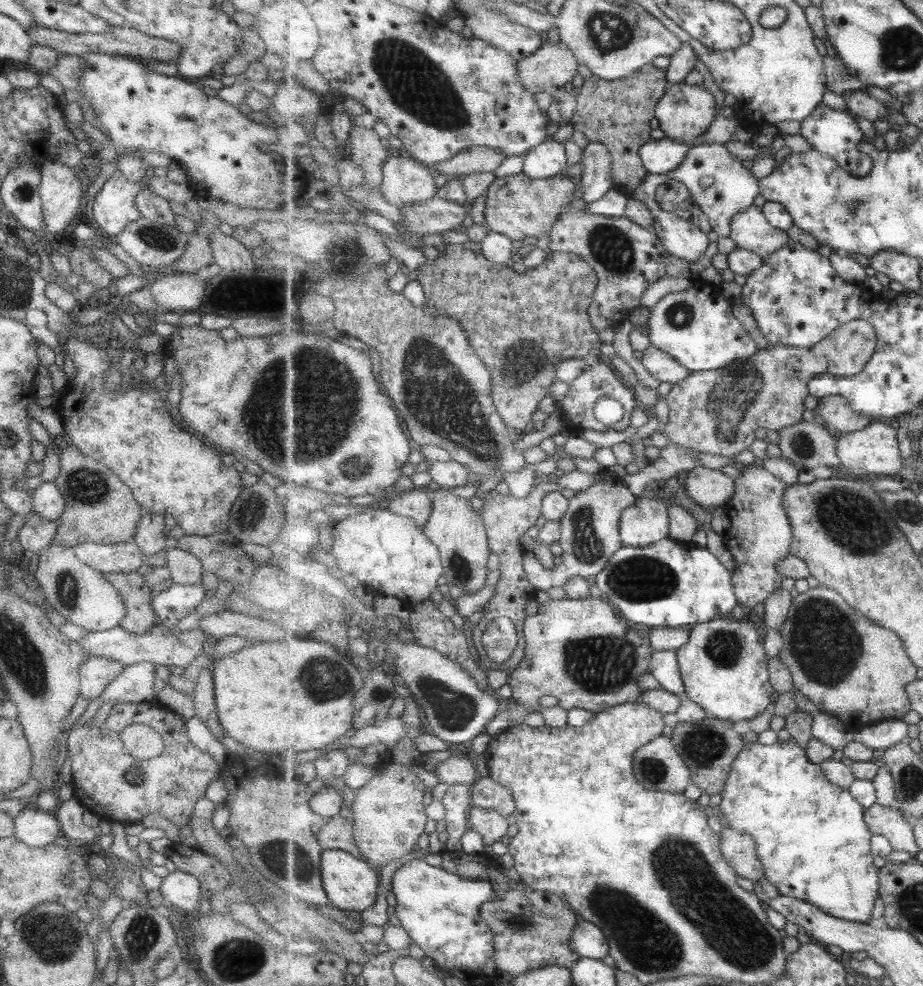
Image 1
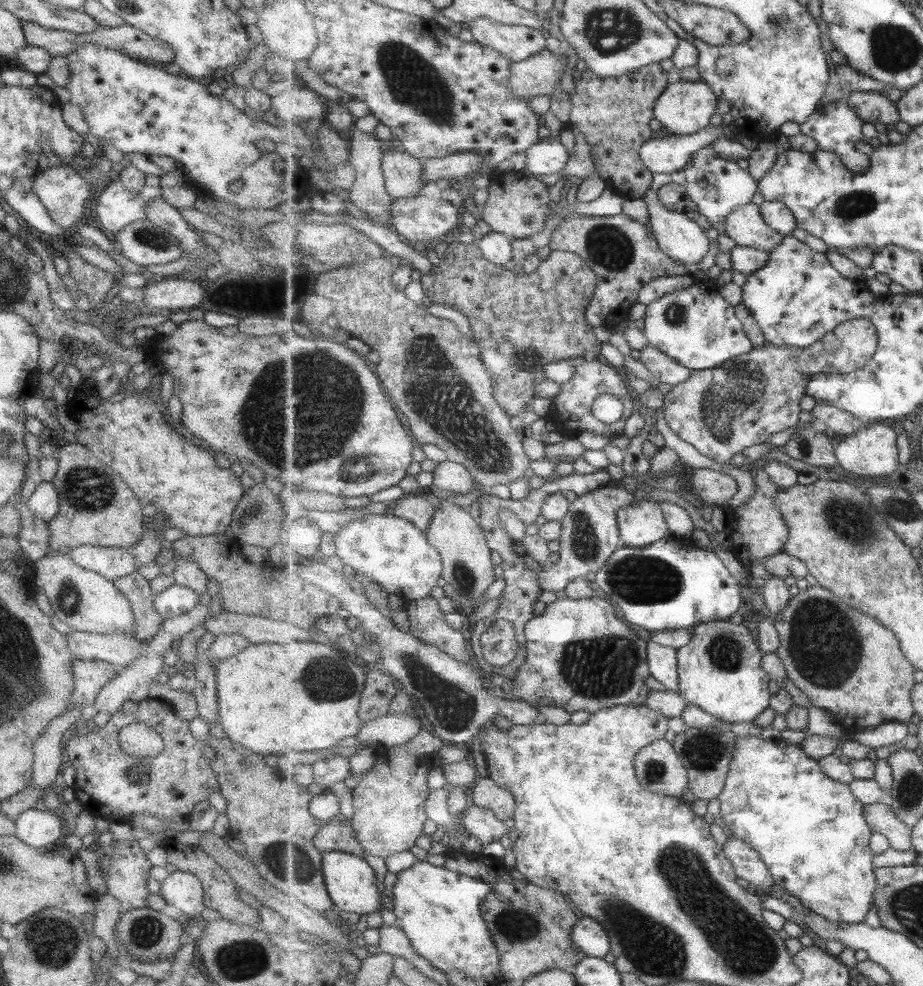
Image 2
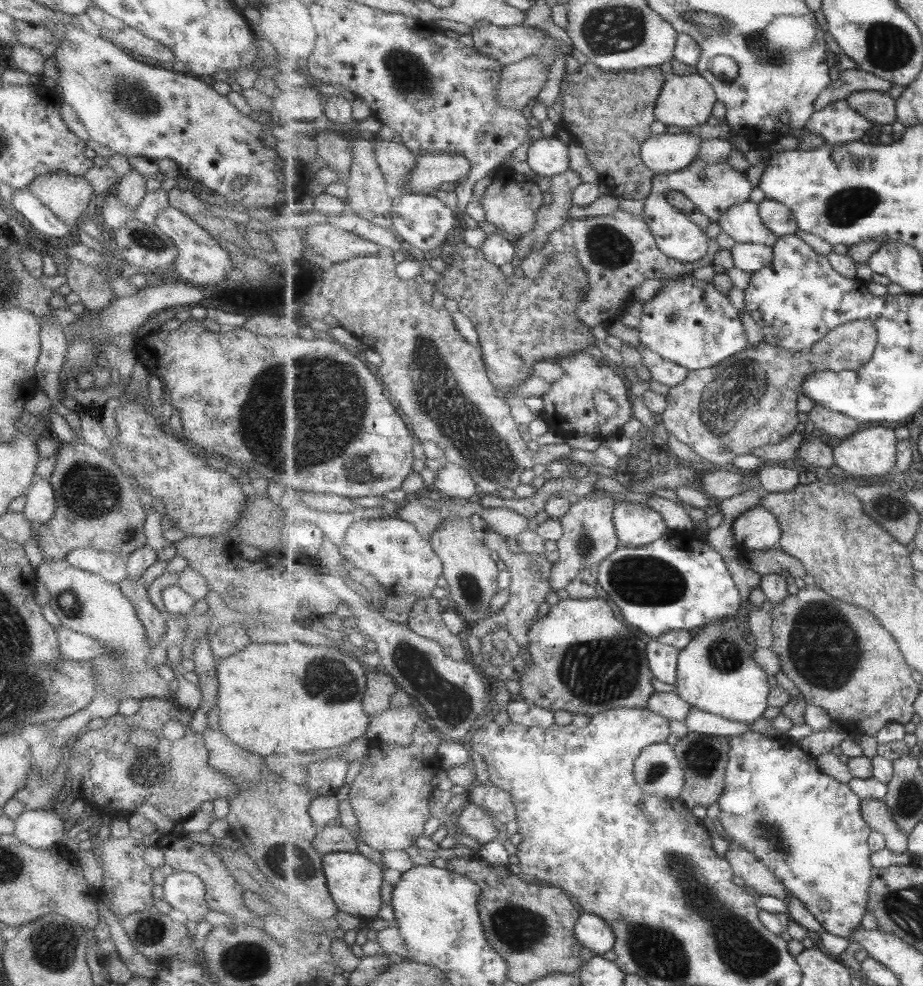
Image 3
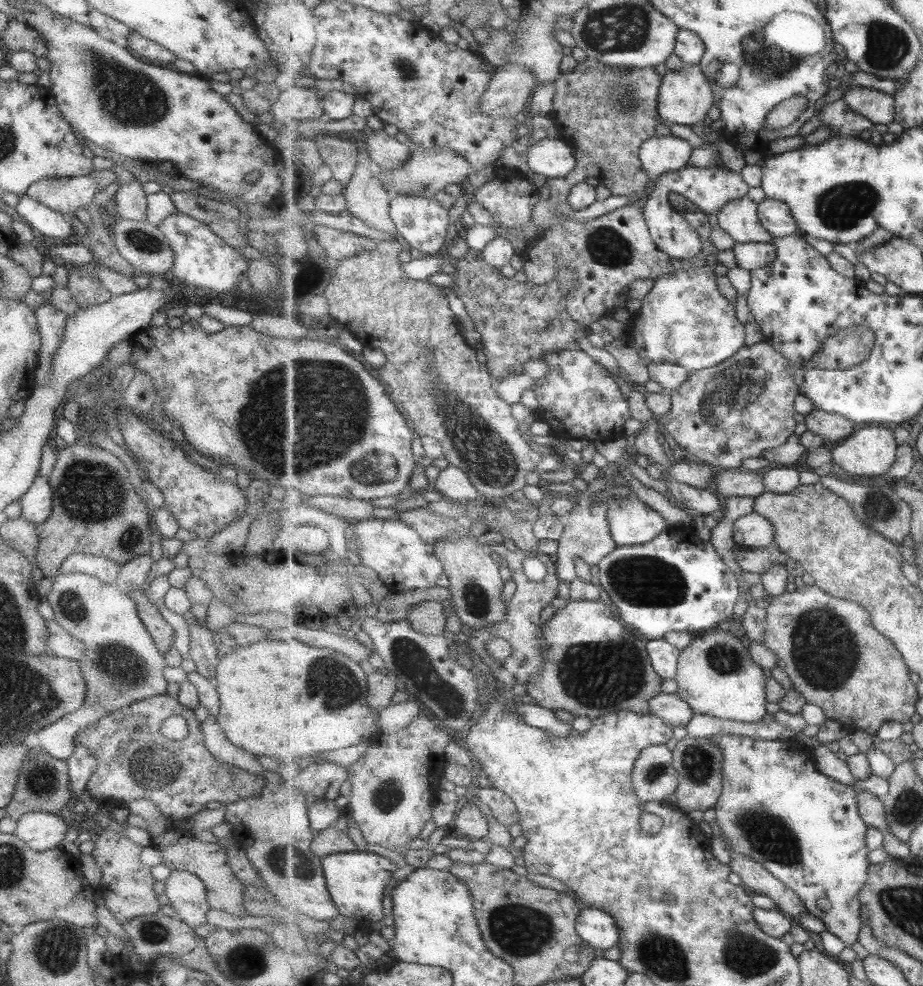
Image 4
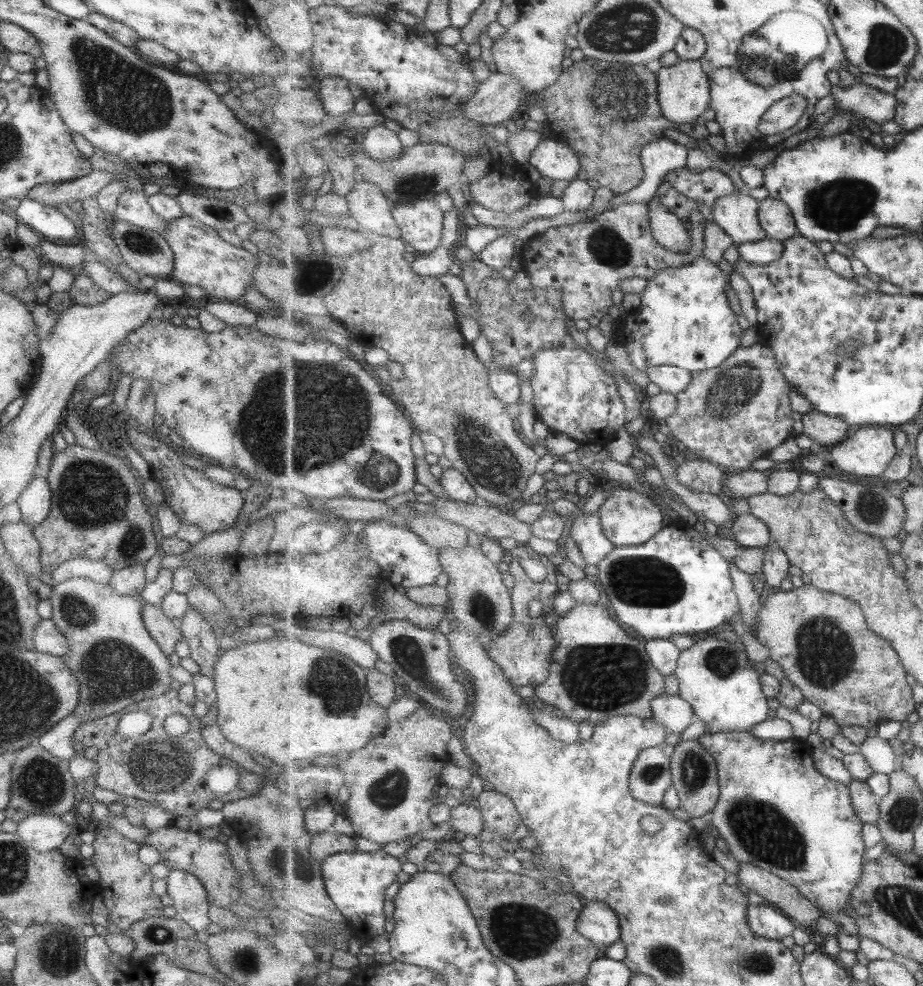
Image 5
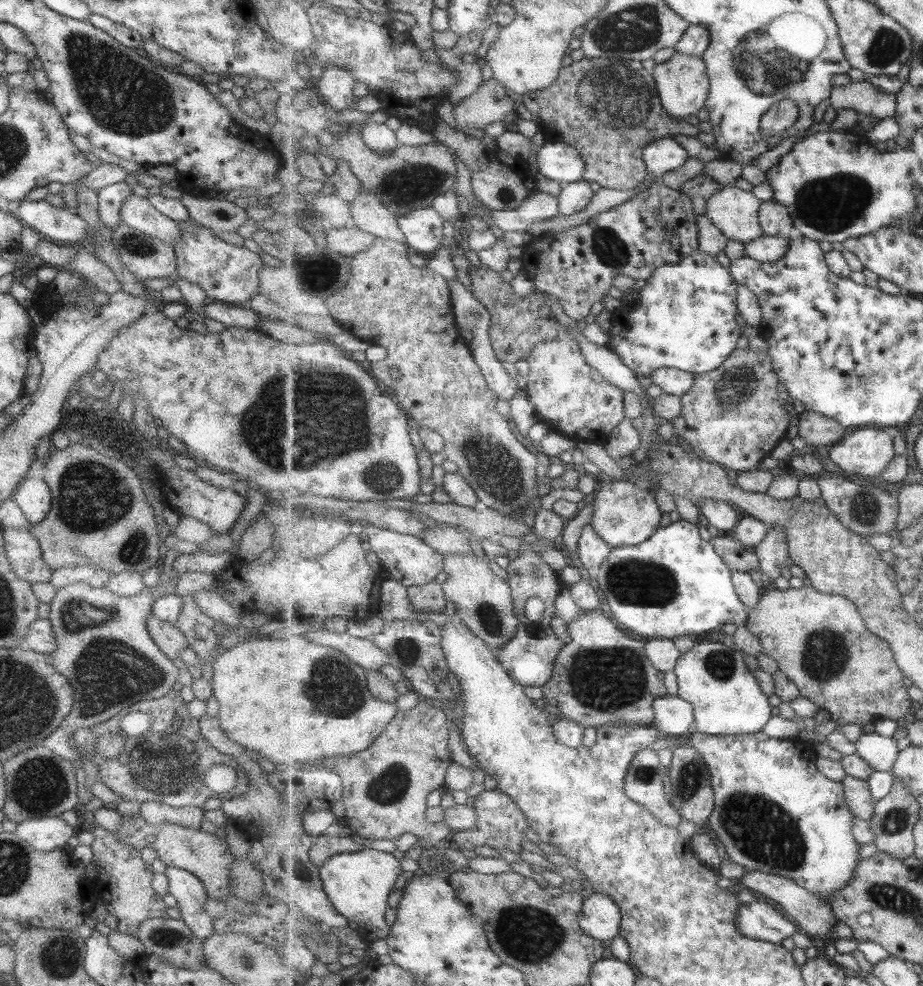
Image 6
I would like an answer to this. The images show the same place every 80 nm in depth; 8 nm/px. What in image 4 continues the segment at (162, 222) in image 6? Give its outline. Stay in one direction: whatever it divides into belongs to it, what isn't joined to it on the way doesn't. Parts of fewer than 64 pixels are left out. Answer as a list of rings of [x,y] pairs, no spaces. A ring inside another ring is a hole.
[[[134,179],[121,184],[114,196],[112,207],[120,219],[144,221],[147,202],[141,182]]]

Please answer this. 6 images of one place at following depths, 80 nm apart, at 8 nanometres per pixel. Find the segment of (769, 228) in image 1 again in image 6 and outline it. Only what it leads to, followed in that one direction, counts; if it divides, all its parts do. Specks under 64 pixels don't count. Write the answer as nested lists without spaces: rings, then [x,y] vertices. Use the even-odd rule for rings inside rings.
[[[725,186],[706,201],[706,215],[727,238],[746,243],[765,236],[760,224],[761,205],[751,192]]]

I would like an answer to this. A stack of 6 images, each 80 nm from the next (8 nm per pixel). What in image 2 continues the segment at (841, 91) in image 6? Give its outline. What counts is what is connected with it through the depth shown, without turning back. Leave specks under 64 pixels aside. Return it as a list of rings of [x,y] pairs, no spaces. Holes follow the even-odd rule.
[[[855,91],[845,102],[864,120],[876,125],[899,124],[902,121],[901,113],[895,102],[886,97],[885,92]]]

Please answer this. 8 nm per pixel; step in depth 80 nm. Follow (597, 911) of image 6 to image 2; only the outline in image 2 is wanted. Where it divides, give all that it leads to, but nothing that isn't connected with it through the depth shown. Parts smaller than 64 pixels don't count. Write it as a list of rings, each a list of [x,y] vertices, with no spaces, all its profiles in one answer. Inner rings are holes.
[[[581,915],[573,929],[572,938],[573,943],[587,957],[605,958],[611,952],[612,940],[609,939],[609,932],[590,916]]]

